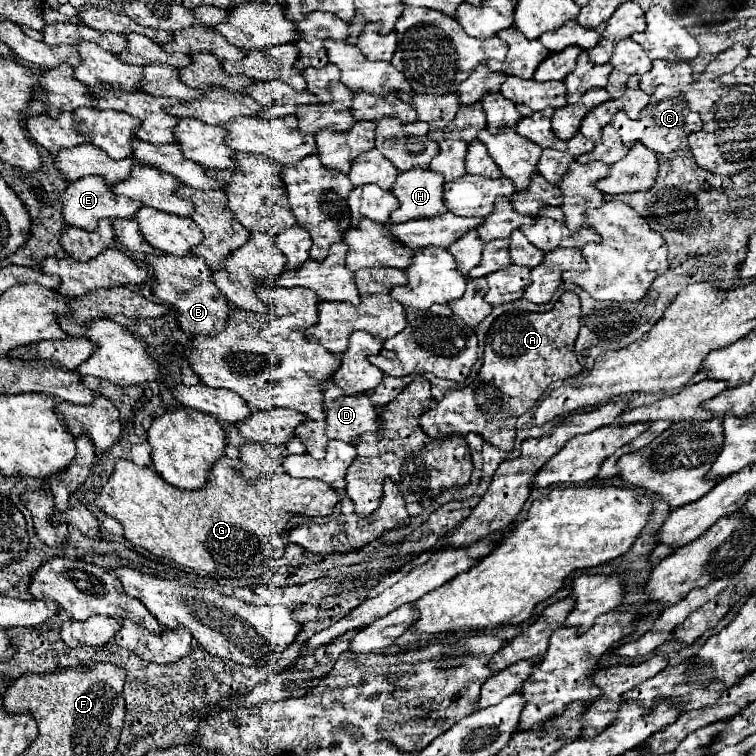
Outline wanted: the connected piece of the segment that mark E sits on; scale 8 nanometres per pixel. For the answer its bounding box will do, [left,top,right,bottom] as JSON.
[60,177,140,231]

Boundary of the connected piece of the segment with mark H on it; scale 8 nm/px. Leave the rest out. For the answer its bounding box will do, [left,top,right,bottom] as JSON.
[390,167,448,223]

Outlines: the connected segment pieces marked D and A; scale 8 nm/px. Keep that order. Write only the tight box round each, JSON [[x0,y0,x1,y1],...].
[[322,379,378,443],[420,291,582,451]]

